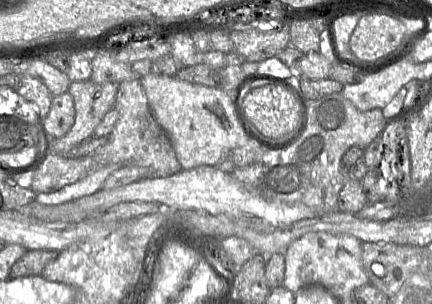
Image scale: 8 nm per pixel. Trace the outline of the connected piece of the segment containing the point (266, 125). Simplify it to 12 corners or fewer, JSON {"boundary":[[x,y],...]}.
{"boundary":[[282,84],[243,96],[247,119],[266,138],[299,129],[302,97]]}

